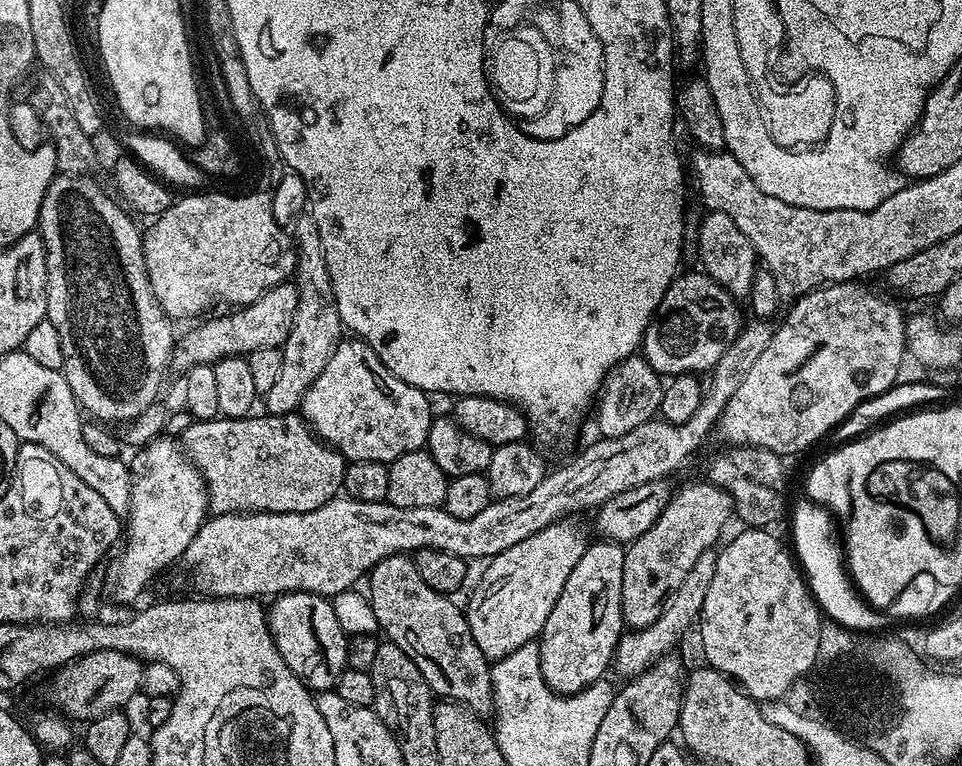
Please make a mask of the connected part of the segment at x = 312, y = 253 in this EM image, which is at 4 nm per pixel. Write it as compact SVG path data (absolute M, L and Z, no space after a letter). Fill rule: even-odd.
M314 230L314 240L304 240L302 234L294 234L296 245L296 271L294 283L298 290L298 310L294 314L294 326L280 348L282 371L270 390L263 393L262 404L274 416L296 412L304 403L306 390L326 370L326 362L334 354L342 339L342 325L338 314L338 302L334 298L334 286L330 282L330 270L326 266L326 254L322 250L320 231ZM341 332L341 333L340 333Z

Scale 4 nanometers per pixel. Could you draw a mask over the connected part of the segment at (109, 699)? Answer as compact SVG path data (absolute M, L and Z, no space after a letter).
M98 650L85 656L79 656L71 664L64 665L51 677L52 685L48 688L48 696L52 699L51 707L59 710L69 721L84 720L91 722L97 720L102 714L115 712L123 709L124 704L128 704L135 698L136 692L142 689L142 674L144 673L144 664L140 657L131 656L128 652L119 652L118 650Z

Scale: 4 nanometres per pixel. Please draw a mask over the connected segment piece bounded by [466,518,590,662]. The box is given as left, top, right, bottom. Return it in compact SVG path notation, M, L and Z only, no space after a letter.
M565 518L546 526L546 530L530 534L518 546L510 546L510 550L502 550L502 554L487 561L488 569L466 603L466 615L470 634L474 634L478 650L482 650L488 661L506 658L543 633L546 618L550 618L550 610L554 610L558 594L562 594L566 578L570 578L570 570L578 566L590 543L590 537L578 521Z

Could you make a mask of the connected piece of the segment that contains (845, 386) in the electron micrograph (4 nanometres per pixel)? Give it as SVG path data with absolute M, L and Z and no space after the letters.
M845 282L842 284L825 284L823 288L815 288L812 292L808 292L805 296L797 296L795 300L791 301L789 308L792 309L789 310L788 317L786 317L784 320L784 325L782 325L781 328L777 327L775 331L773 331L772 337L770 338L770 346L766 346L766 350L762 350L761 356L758 357L758 362L754 362L754 366L749 370L749 372L747 372L746 378L742 378L742 383L738 385L738 390L734 390L734 398L730 398L730 402L726 402L726 410L722 410L722 414L720 415L720 423L718 425L718 436L720 432L721 438L725 440L723 441L725 445L748 445L750 447L765 448L768 451L777 452L779 454L786 454L786 452L804 452L811 446L811 444L818 443L824 435L827 437L829 433L831 433L834 428L839 426L839 424L842 423L842 421L849 414L851 414L851 411L854 410L855 407L858 406L863 400L868 400L872 396L878 396L883 392L890 391L892 386L901 379L900 363L902 363L903 360L906 360L906 312L903 312L903 310L895 304L895 302L897 303L895 299L892 299L893 301L887 300L882 293L871 292L871 290L864 284L867 283Z

